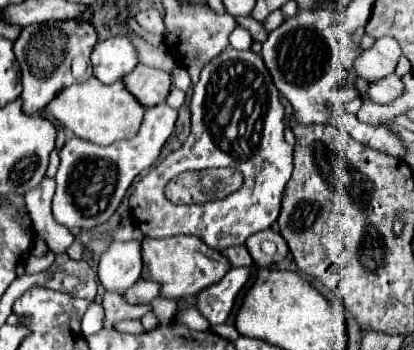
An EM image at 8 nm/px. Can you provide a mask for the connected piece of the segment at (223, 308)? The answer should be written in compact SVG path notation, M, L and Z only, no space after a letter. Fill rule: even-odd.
M232 268L220 282L204 288L196 296L196 308L210 322L210 326L226 322L240 288L248 280L248 274L250 268Z

